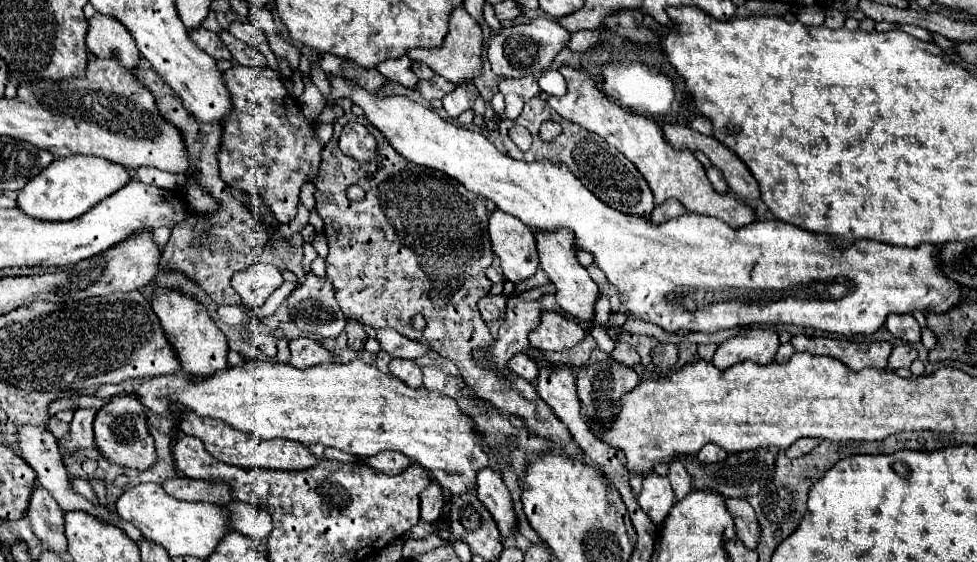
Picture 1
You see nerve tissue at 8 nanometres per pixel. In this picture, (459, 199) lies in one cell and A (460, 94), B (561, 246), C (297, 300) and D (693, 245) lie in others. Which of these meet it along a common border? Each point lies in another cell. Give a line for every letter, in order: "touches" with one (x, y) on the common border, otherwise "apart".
A: apart
B: apart
C: touches (335, 298)
D: touches (436, 170)

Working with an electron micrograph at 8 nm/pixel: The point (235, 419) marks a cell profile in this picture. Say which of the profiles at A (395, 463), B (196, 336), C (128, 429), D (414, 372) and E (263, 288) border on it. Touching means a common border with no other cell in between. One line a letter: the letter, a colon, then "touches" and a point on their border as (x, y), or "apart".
A: touches (390, 450)
B: touches (204, 377)
C: touches (140, 401)
D: touches (404, 382)
E: apart

